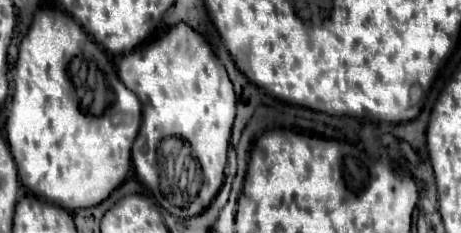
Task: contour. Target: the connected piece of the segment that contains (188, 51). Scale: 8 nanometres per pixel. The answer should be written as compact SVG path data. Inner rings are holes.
M179 23L155 43L141 45L137 51L123 55L119 63L119 79L139 97L143 107L141 129L131 149L139 181L151 191L157 203L173 215L195 217L203 213L223 185L231 127L235 119L235 91L223 63L215 57L209 43L199 33L185 23ZM165 135L185 135L185 139L189 139L187 143L185 139L175 137L177 141L173 147L177 161L159 161L159 141L165 139ZM197 162L203 173L203 186L197 199L183 209L169 205L159 191L159 177L161 187L191 187L191 181L197 181L197 173L201 173Z

